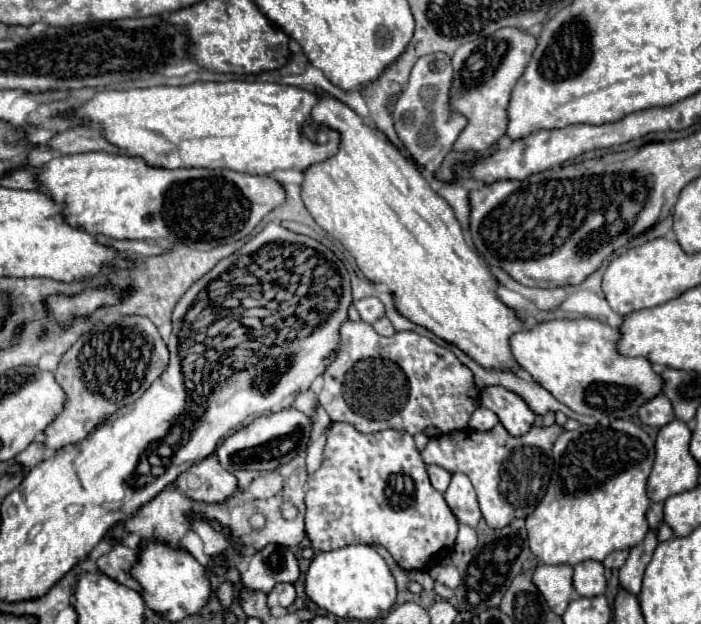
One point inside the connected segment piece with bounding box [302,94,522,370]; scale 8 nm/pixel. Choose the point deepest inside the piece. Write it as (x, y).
(370, 197)

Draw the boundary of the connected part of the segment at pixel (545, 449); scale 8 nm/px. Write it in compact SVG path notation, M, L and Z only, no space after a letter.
M502 424L488 432L458 430L434 436L422 450L426 464L438 464L448 472L464 472L478 494L480 510L488 526L504 528L514 518L528 518L544 498L554 468L552 446L564 432L562 426L532 426L524 436L510 436Z

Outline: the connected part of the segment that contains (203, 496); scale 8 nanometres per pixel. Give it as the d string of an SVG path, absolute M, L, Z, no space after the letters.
M208 456L202 462L194 464L186 476L198 478L198 488L188 488L182 484L184 496L196 502L208 502L208 504L222 504L226 498L230 498L234 492L238 492L238 480L234 474L224 470L216 456Z

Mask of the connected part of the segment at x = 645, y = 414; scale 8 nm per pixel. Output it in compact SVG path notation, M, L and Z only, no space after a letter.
M658 394L652 400L644 402L638 408L638 414L642 418L642 424L652 426L652 428L660 428L660 426L664 426L664 424L674 420L672 404L668 404L668 398L664 394Z

